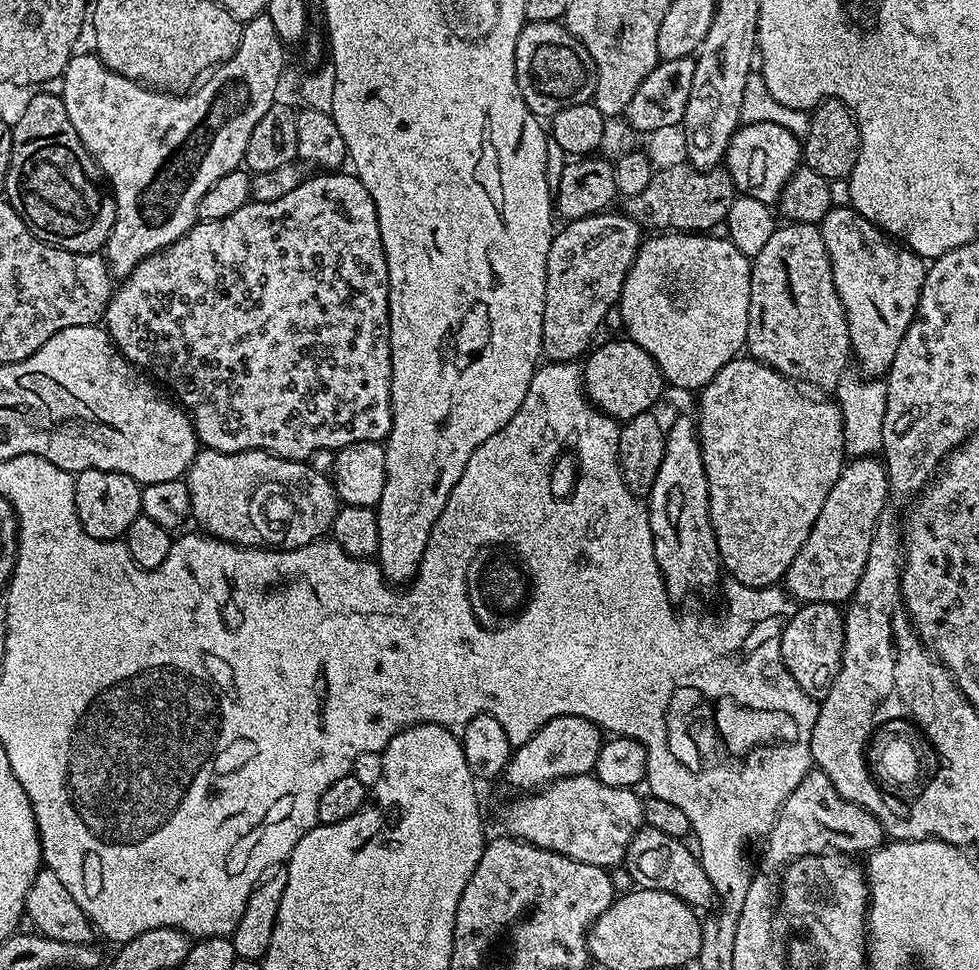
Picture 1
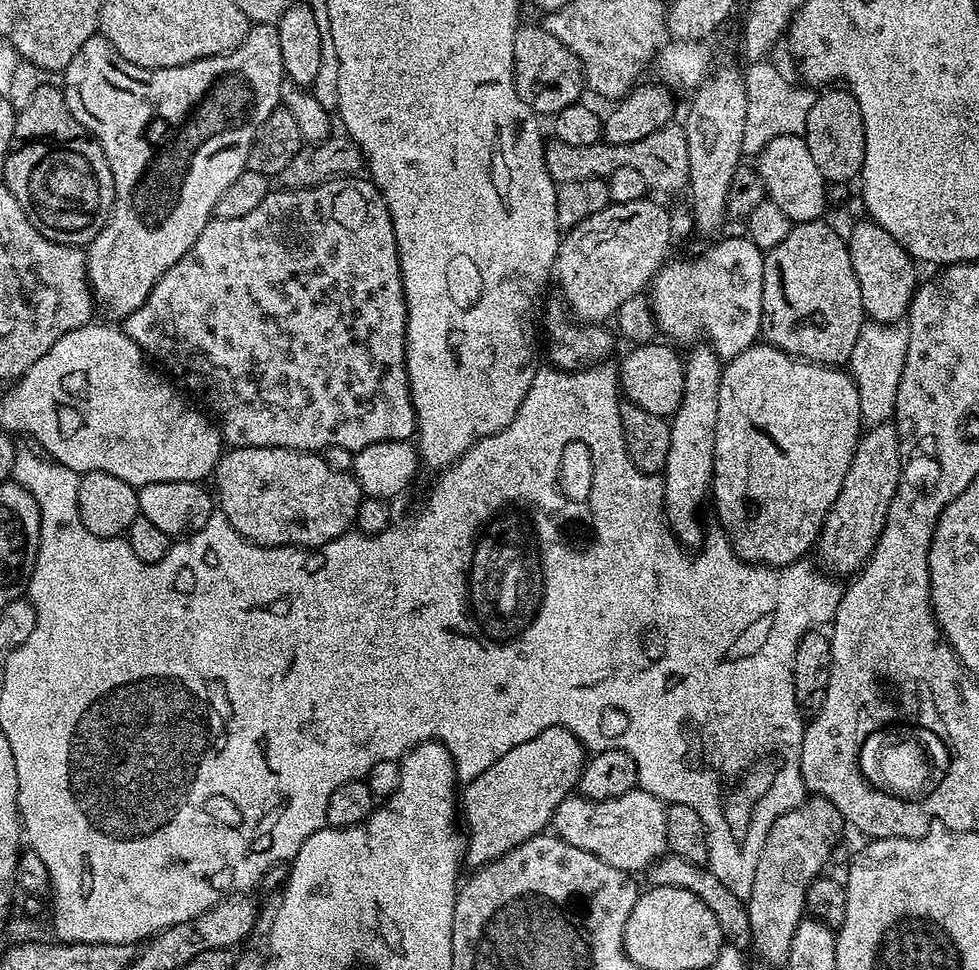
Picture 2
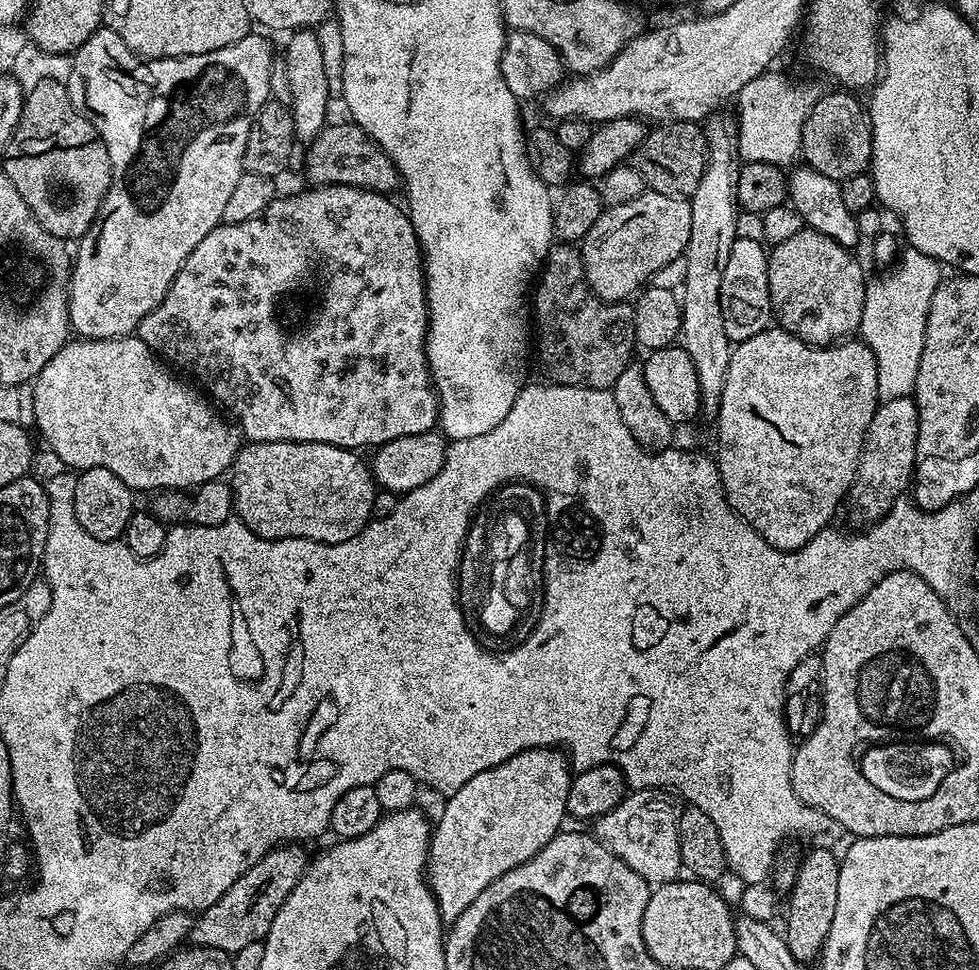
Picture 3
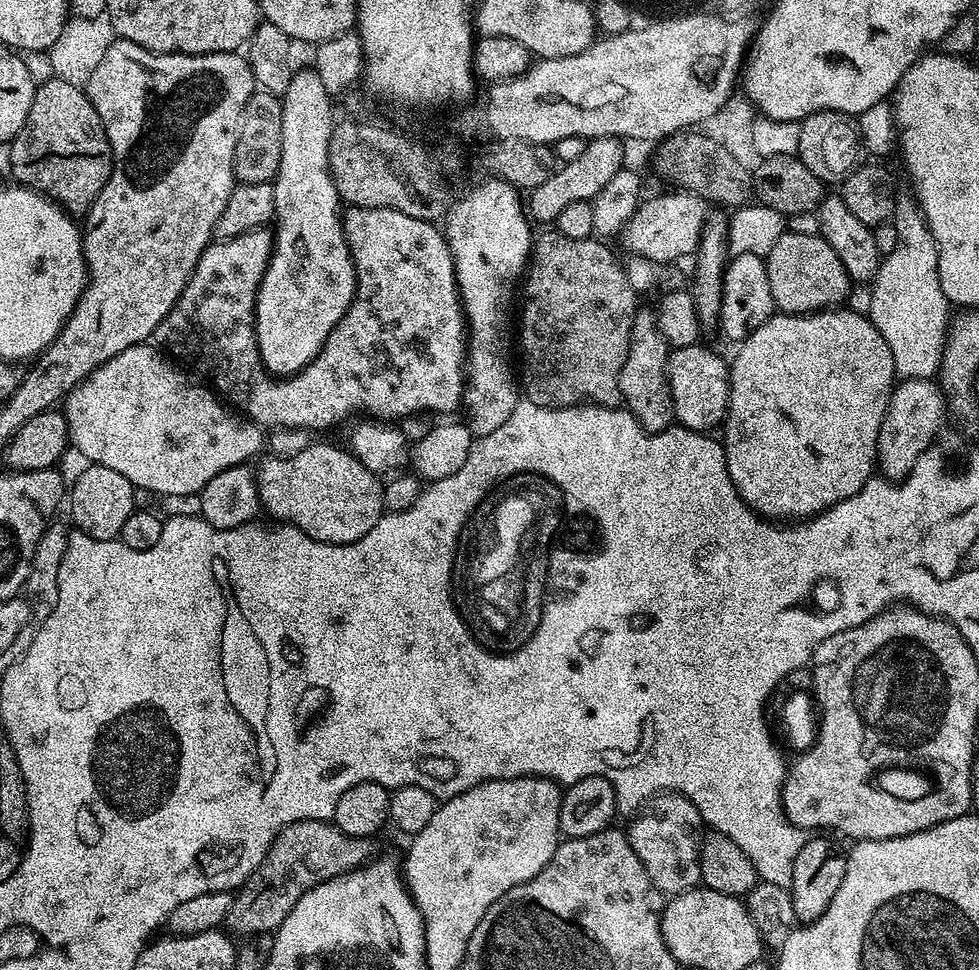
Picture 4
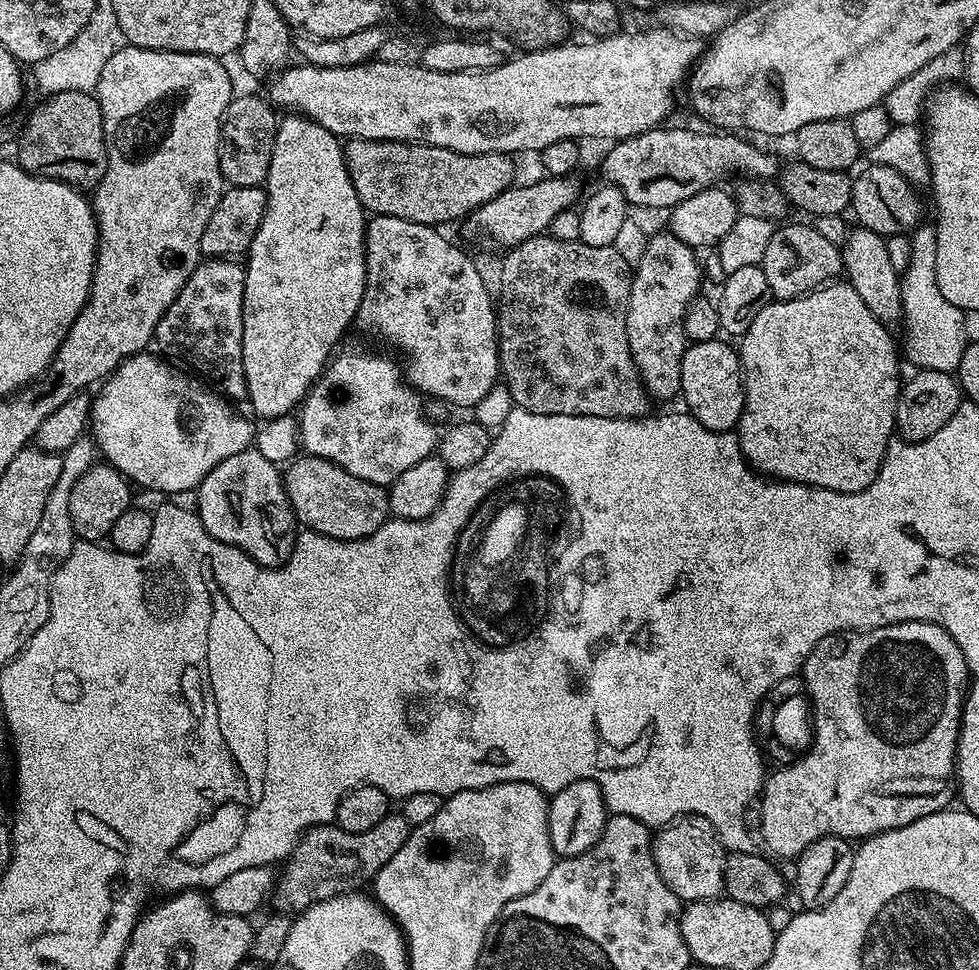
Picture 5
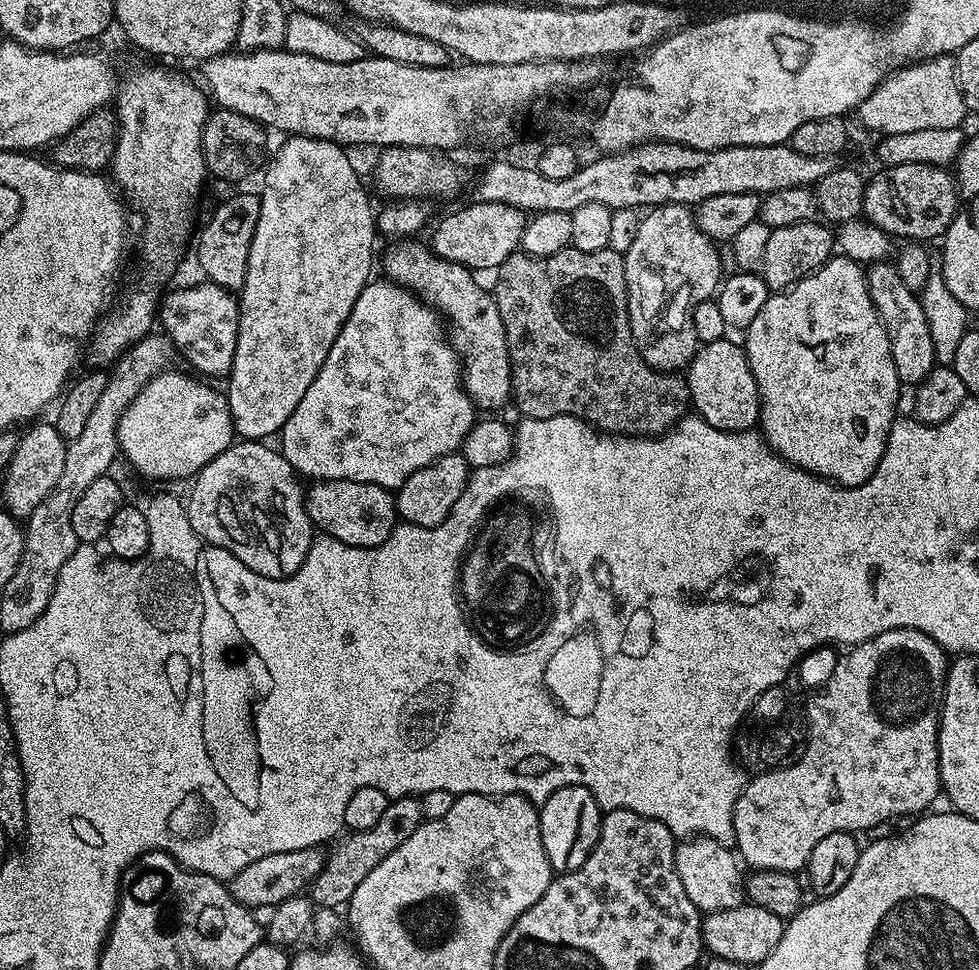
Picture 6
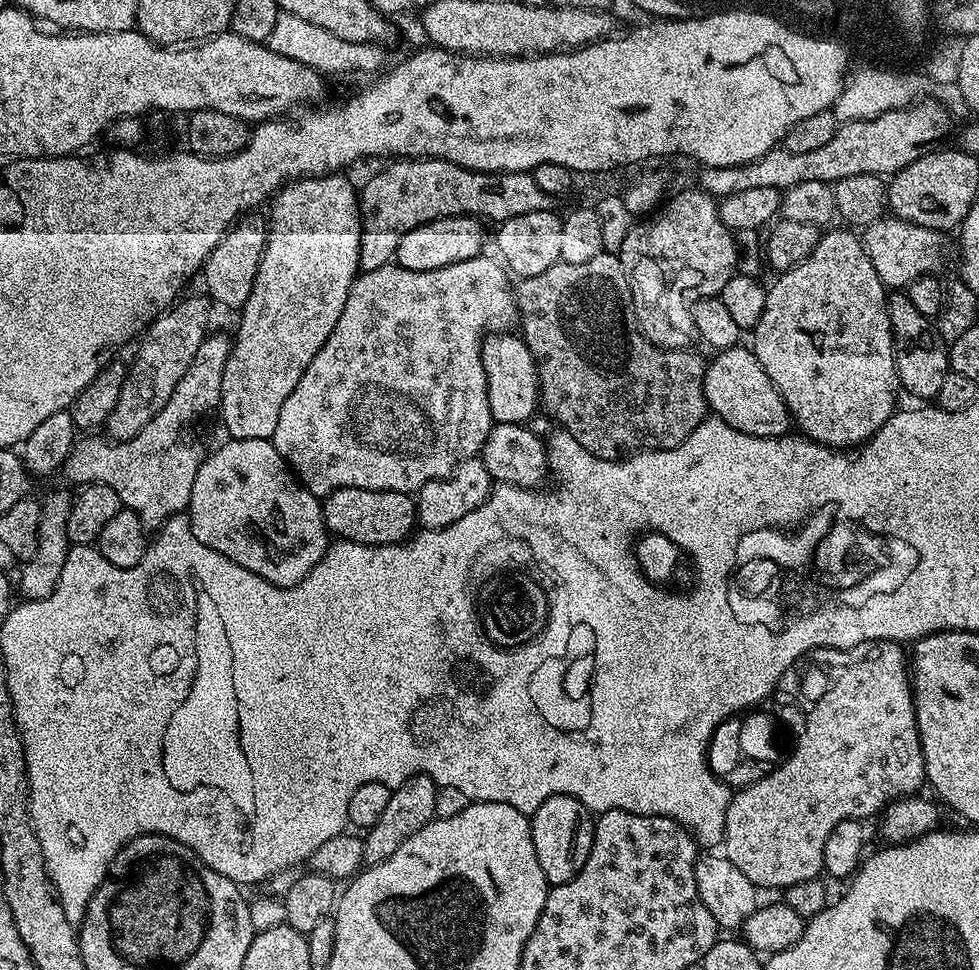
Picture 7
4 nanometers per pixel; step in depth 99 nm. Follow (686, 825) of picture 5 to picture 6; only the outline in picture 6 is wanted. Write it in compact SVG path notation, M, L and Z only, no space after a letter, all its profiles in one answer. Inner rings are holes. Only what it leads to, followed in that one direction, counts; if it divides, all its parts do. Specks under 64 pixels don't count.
M693 836L677 843L676 869L678 878L682 878L682 886L686 886L686 894L690 894L690 902L701 914L730 910L734 906L745 903L744 880L740 876L741 865L732 848L722 846L709 836Z

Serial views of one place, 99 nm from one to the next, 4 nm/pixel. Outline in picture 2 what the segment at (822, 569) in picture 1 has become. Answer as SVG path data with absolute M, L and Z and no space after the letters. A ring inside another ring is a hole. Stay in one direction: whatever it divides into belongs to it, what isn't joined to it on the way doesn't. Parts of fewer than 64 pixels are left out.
M895 423L871 425L861 435L858 446L854 450L854 458L850 462L850 470L846 470L846 482L842 482L842 490L838 490L838 498L834 506L828 511L828 517L824 519L820 527L818 537L818 552L820 548L820 560L825 564L823 567L831 572L836 578L851 577L864 567L868 555L874 550L882 530L886 526L886 514L890 510L890 502L898 490L900 481L900 439L896 433Z

